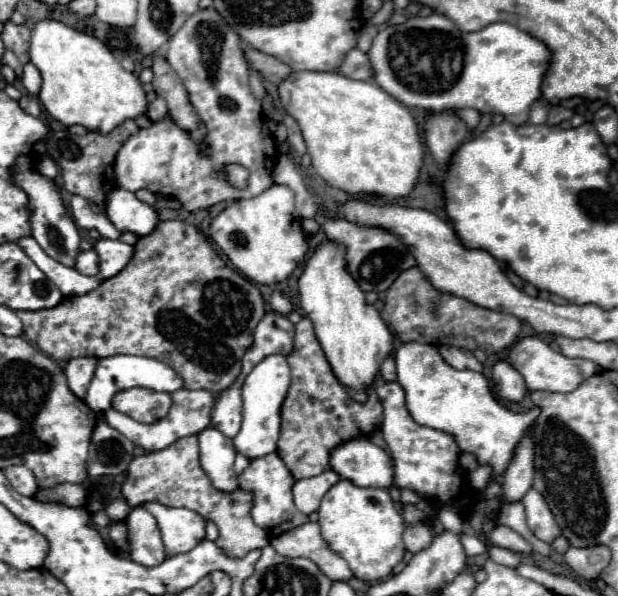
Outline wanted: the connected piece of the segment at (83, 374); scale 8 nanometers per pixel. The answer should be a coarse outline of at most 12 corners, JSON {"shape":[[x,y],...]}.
{"shape":[[70,359],[64,367],[68,387],[78,399],[94,377],[96,359]]}

